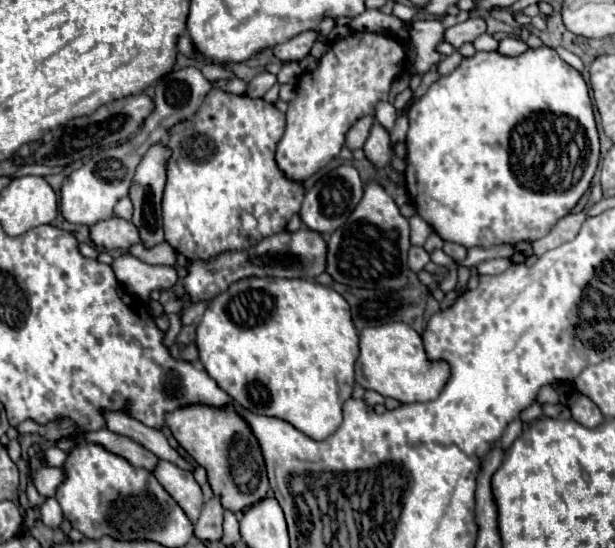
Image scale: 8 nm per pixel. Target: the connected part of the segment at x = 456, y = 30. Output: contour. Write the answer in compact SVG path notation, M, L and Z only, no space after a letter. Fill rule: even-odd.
M470 18L462 24L456 24L456 26L450 26L444 30L444 42L452 44L454 50L460 50L462 44L466 42L472 42L476 36L480 36L482 32L486 30L486 24L482 18Z

